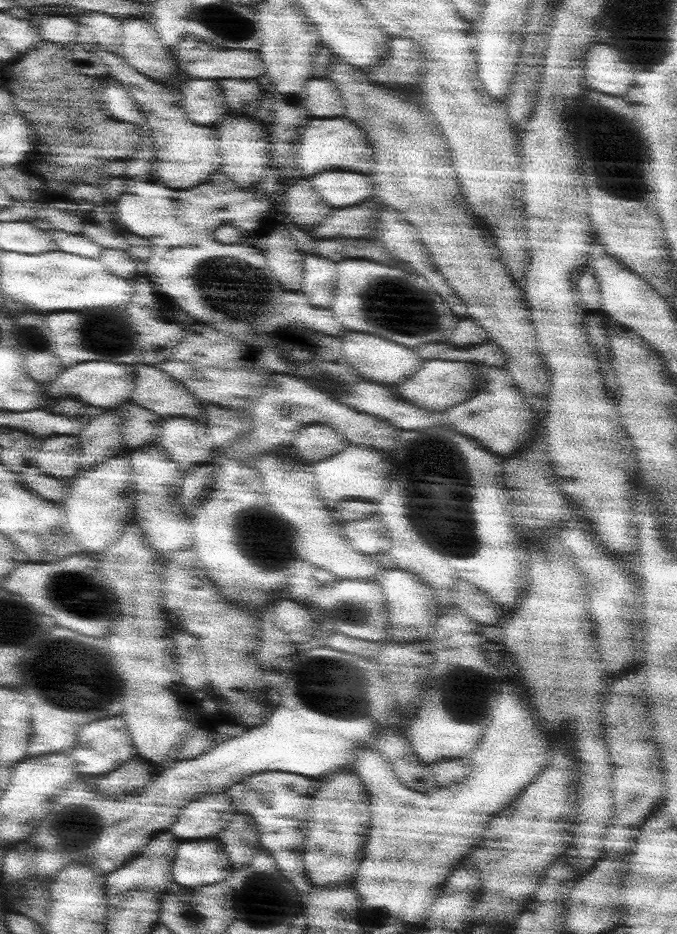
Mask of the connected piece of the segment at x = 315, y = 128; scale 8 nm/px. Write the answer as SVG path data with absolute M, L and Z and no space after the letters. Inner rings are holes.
M316 117L316 120L312 120L304 128L299 142L294 144L292 149L298 156L296 162L300 164L300 172L304 178L310 178L318 172L330 170L330 168L344 168L346 171L361 173L370 173L374 169L375 158L373 148L367 140L367 134L350 119Z

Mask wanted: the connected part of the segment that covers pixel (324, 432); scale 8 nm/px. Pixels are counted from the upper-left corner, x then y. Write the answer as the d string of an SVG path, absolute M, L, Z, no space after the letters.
M304 425L294 439L294 446L302 458L324 460L340 454L348 446L345 434L334 430L330 425Z

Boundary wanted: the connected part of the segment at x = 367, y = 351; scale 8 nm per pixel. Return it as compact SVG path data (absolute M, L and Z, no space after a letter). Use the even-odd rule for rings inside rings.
M352 332L342 338L342 352L349 358L350 364L358 374L367 381L374 383L390 382L387 386L396 386L396 382L406 381L406 379L416 374L425 364L414 350L400 346L396 342L378 338L374 334L364 334L364 332ZM394 382L394 384L392 384Z

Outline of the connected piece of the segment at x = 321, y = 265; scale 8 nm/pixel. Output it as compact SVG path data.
M305 253L302 260L304 268L302 287L298 292L306 294L310 304L330 308L336 289L337 264L330 258L319 258L312 253Z

